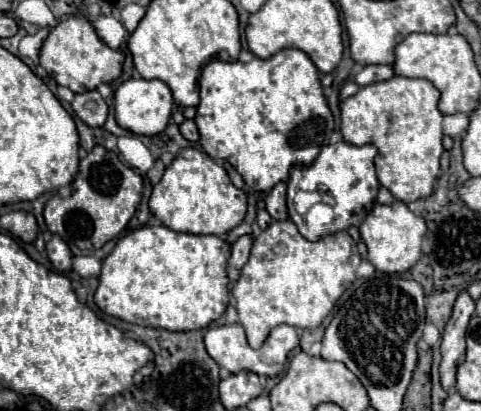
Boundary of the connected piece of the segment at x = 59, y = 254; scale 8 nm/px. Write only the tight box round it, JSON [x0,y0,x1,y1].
[47,235,71,273]

